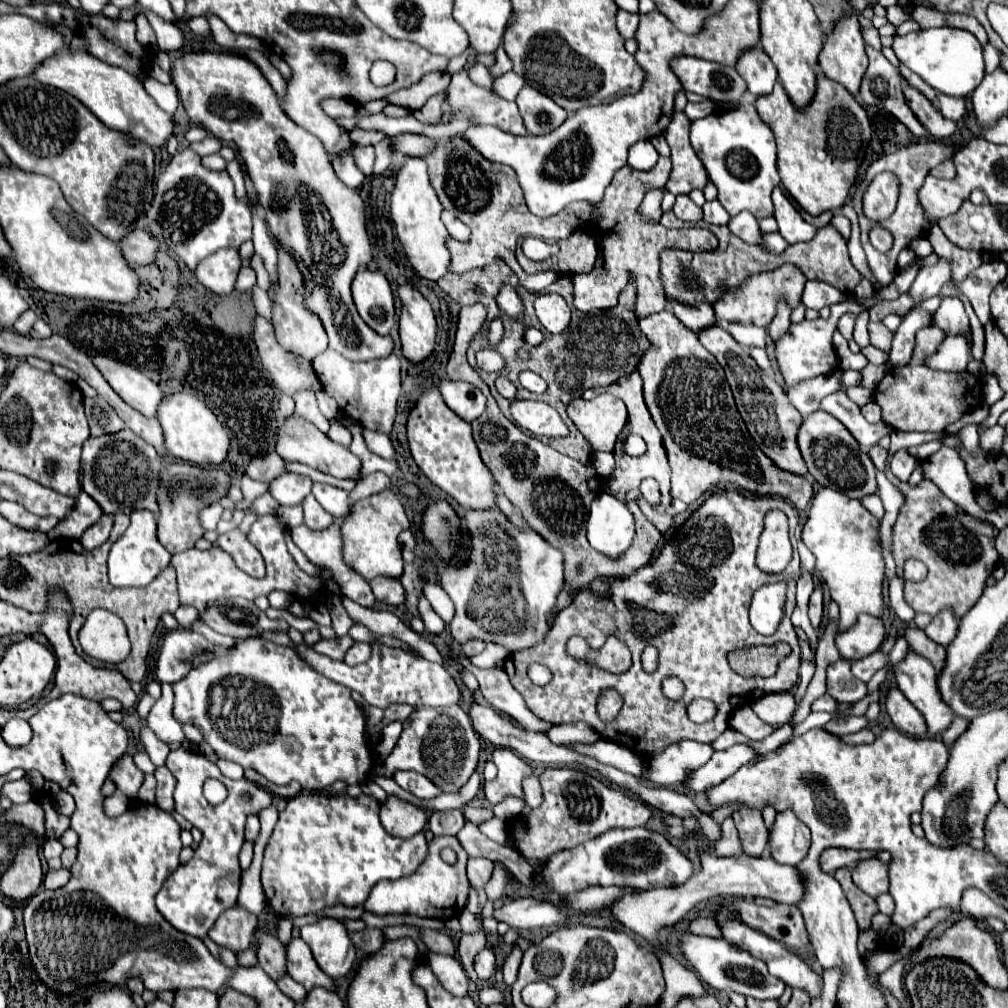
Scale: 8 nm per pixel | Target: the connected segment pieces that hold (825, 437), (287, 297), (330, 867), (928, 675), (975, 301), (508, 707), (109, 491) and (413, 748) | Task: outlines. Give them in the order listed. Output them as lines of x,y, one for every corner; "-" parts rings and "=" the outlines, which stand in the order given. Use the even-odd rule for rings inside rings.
817,410
805,418
805,422
799,428
799,448
803,460
807,462
809,474
821,486
847,494
849,498
857,498
857,500
877,492
877,480
875,480
877,468
873,460
867,454
863,456
859,442
855,442
851,432
847,432
847,428
831,414
=
279,250
279,282
281,282
279,290
269,290
269,296
273,298
275,336
285,350
297,352
305,358
315,358
317,354
327,350
327,334
323,332
323,324
319,322
319,318
315,318
303,306
303,300
301,300
303,296
299,294
299,290
303,288
303,276
297,270
297,264
291,258
291,254
287,254
285,250
=
303,790
293,796
273,828
273,834
265,846
265,858
261,868
261,886
269,908
277,916
305,916
315,914
329,906
361,906
371,888
383,880
395,880
409,876
427,856
427,840
423,834
411,838
399,838
385,832
379,820
379,800
367,794
351,798
349,794
317,794
=
909,652
907,658
893,666
897,686
907,700
923,714
927,722
927,734
939,736
953,722
953,710
943,702
937,686
937,672
925,658
=
993,260
993,262
981,264
977,270
973,270
967,276
967,280
959,284
959,290
973,304
973,310
979,316
981,324
987,324
991,320
989,294
1005,276
1007,276
1007,264
1003,260
=
453,656
453,658
463,668
469,668
475,674
475,678
479,682
479,690
481,690
483,698
489,702
489,706
493,706
495,710
513,718
521,728
525,728
527,732
546,733
553,726
551,722
543,722
541,718
537,718
527,708
523,696
513,688
505,670
497,670
497,668
481,670
481,668
471,666
467,658
457,658
457,656
=
123,428
115,434
87,438
81,454
81,488
87,492
103,510
113,516
115,512
131,514
133,510
147,508
155,516
159,514
157,490
161,478
161,458
151,444
139,438
133,430
-
149,482
149,488
145,488
=
459,704
443,708
419,706
407,718
401,738
397,740
393,752
385,758
383,766
375,768
375,774
393,778
399,770
415,770
431,778
443,792
457,792
475,772
479,748
479,736
471,726
471,718

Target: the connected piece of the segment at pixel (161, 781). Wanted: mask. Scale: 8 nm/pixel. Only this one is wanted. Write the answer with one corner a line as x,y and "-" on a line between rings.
157,768
155,774
157,778
157,800
155,804
161,808
161,810
167,810
167,812
173,812
173,790
175,790
175,776
165,768

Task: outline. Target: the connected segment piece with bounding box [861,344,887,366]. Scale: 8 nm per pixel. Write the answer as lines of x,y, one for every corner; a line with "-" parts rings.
867,346
867,348
863,348
861,350
863,352
863,356
871,362
871,364
875,364
875,366
879,366
879,364
885,364
887,362
887,354
883,352
883,350
877,350
875,346

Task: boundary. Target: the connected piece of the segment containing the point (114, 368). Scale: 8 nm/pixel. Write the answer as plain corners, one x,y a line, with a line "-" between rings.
105,354
93,356
93,362
109,386
123,398
123,402
147,418
153,418
157,414
157,408
165,394
151,378
141,374
137,368
121,364

